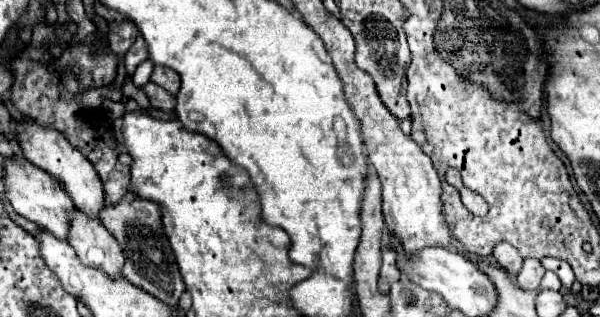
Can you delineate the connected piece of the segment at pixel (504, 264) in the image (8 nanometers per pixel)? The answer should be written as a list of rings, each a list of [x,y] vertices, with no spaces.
[[[500,241],[494,247],[494,253],[492,255],[494,255],[496,263],[502,269],[506,269],[510,275],[516,275],[522,269],[522,257],[520,257],[520,253],[512,245],[508,245],[506,241]]]

